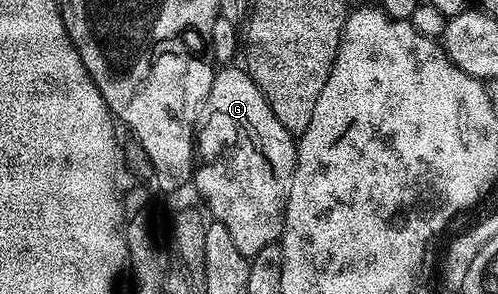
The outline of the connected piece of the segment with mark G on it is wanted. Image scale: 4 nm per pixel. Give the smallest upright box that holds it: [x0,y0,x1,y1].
[192,67,296,259]

